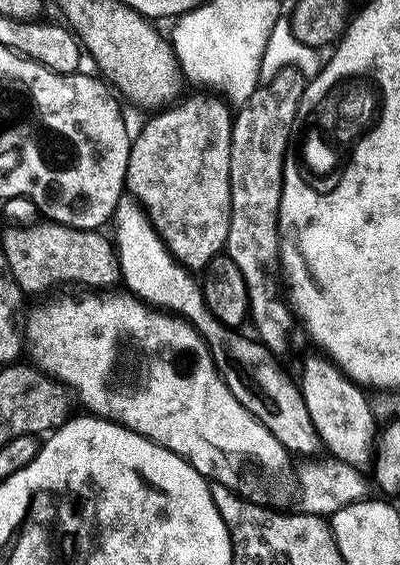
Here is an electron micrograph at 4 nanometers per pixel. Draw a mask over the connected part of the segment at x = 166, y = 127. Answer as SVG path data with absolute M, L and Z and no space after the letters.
M201 91L194 93L197 93L194 97L186 96L174 107L150 116L153 118L138 133L136 130L129 147L125 188L149 217L154 231L177 264L189 271L201 271L212 257L224 250L231 223L229 160L233 120L230 106L224 100Z

